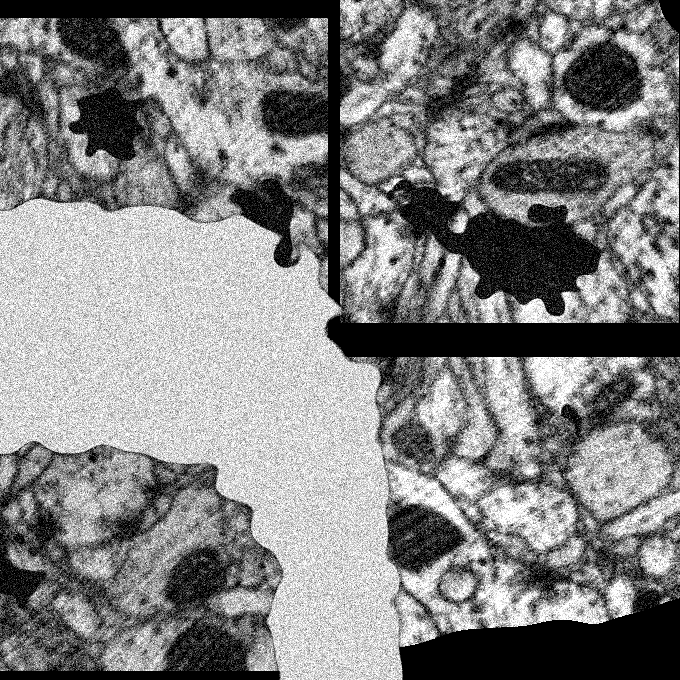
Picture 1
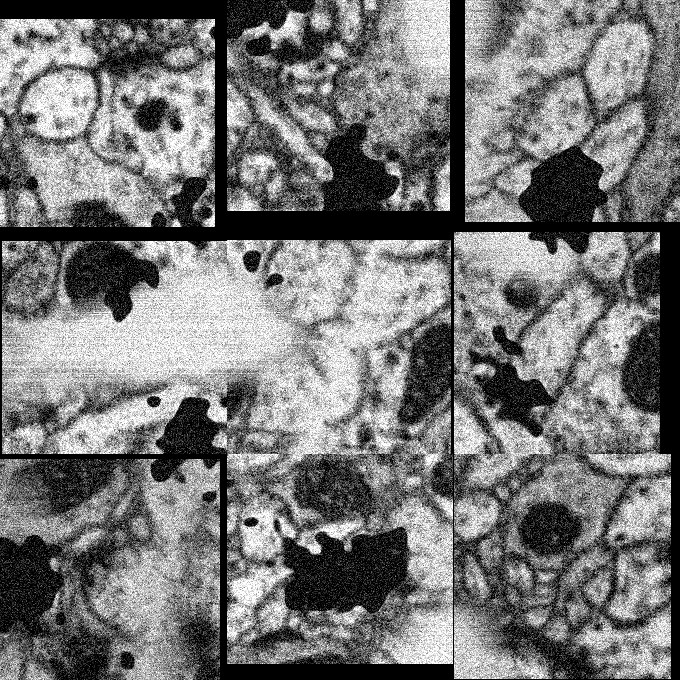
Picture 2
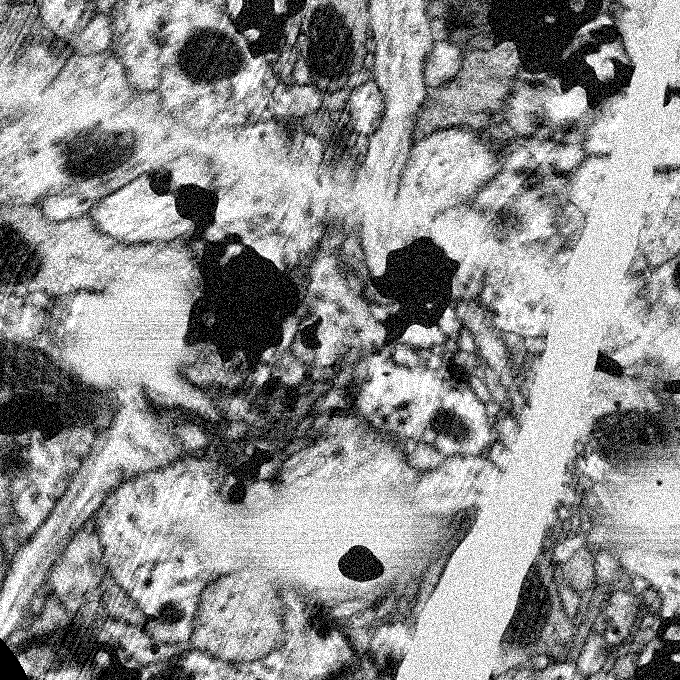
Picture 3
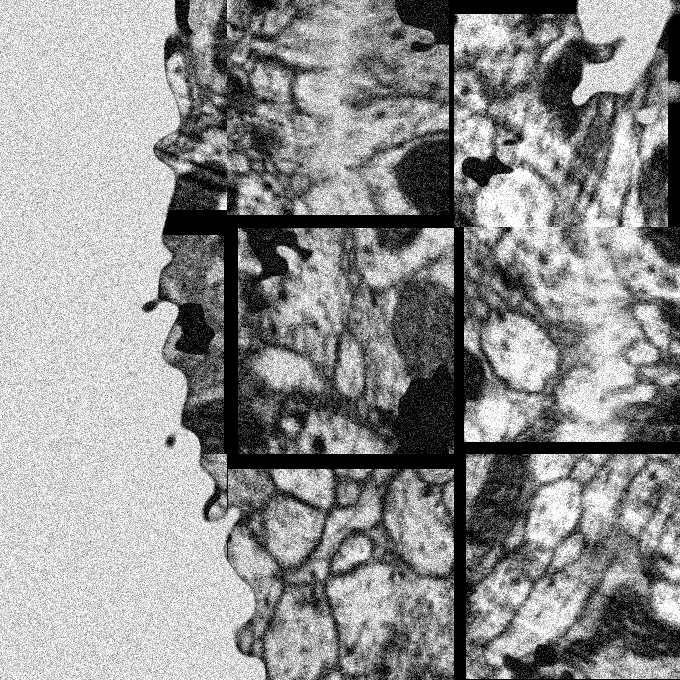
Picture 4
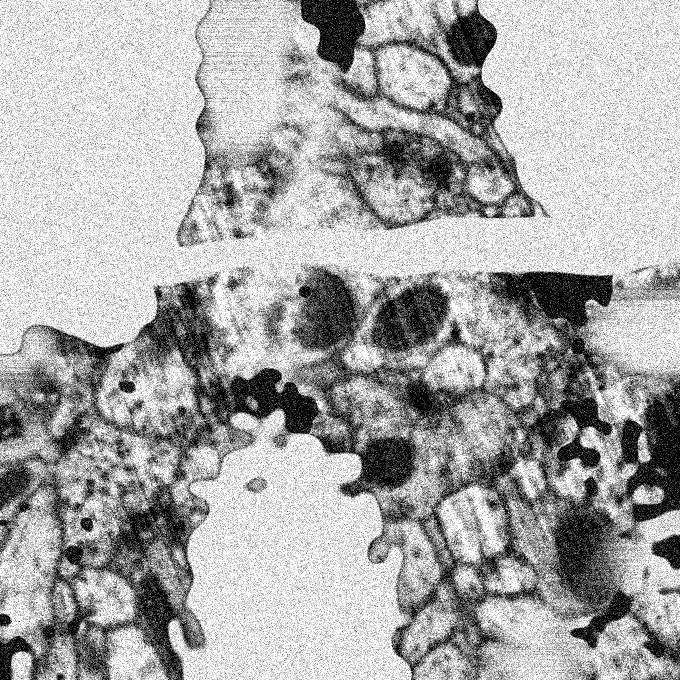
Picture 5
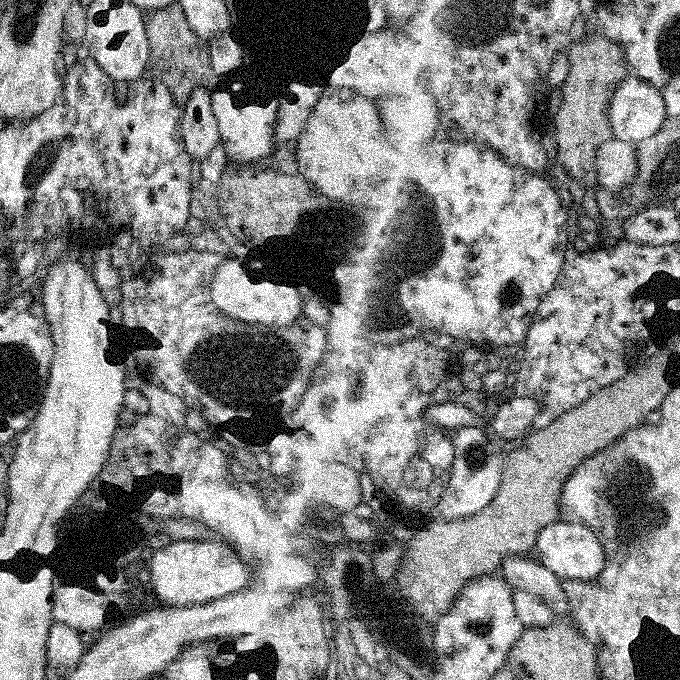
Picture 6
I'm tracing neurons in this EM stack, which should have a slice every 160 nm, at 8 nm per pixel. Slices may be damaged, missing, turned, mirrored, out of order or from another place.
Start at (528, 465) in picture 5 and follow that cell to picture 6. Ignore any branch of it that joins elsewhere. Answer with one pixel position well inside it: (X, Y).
(201, 134)

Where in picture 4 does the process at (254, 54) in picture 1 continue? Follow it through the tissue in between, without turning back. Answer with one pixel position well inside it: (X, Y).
(303, 642)

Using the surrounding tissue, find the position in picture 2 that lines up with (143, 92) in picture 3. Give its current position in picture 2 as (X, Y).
(182, 59)

